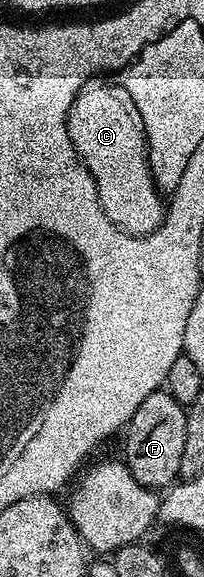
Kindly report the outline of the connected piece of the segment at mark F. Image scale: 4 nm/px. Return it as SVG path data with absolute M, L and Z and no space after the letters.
M167 390L150 394L128 419L123 429L124 453L122 459L130 474L144 488L164 490L177 483L182 466L182 445L186 442L186 408Z

